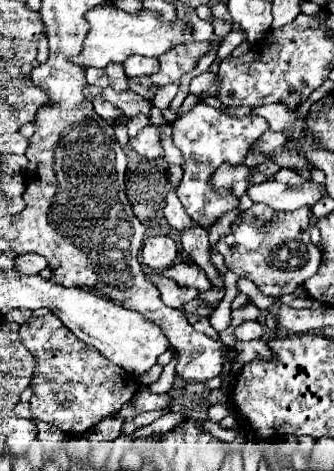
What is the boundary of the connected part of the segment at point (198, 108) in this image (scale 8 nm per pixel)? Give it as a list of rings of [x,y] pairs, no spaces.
[[[198,102],[188,114],[182,114],[180,118],[176,118],[176,122],[172,122],[174,144],[182,150],[182,156],[184,156],[184,166],[182,166],[184,176],[176,188],[176,194],[178,194],[180,202],[184,204],[188,216],[196,224],[206,228],[206,226],[214,224],[220,216],[224,216],[228,210],[236,208],[238,198],[230,196],[230,192],[214,192],[206,180],[224,162],[242,164],[252,142],[256,142],[266,132],[266,128],[268,128],[268,124],[260,116],[254,116],[254,114],[242,116],[242,118],[226,116],[220,110],[216,110],[204,102]]]

